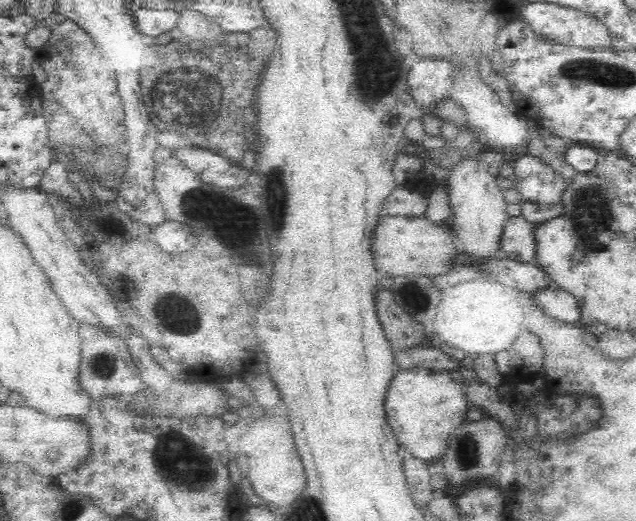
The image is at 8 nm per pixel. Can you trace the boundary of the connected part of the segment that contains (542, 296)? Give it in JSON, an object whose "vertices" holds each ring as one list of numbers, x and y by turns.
{"vertices":[[553,285,546,290,540,290,534,293,534,297,536,303,544,307,544,311,552,317,568,323,580,324,581,312,576,297,560,286]]}

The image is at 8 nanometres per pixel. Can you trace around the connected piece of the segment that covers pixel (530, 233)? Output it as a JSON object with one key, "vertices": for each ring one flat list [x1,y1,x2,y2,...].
{"vertices":[[513,211,507,224,505,226,504,233,502,233,502,252,504,257,512,258,518,262,530,262,533,263,536,260,536,235,534,232,538,226,533,223,527,222,517,211]]}

